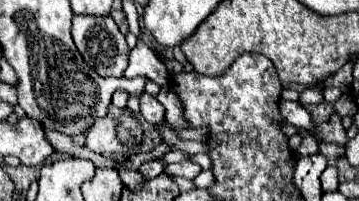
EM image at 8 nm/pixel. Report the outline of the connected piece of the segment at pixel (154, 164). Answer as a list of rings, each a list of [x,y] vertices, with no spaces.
[[[154,159],[154,161],[148,161],[148,163],[144,163],[140,169],[138,169],[146,179],[150,179],[150,177],[156,177],[156,175],[160,175],[162,171],[164,171],[164,165],[158,161],[158,159]]]

